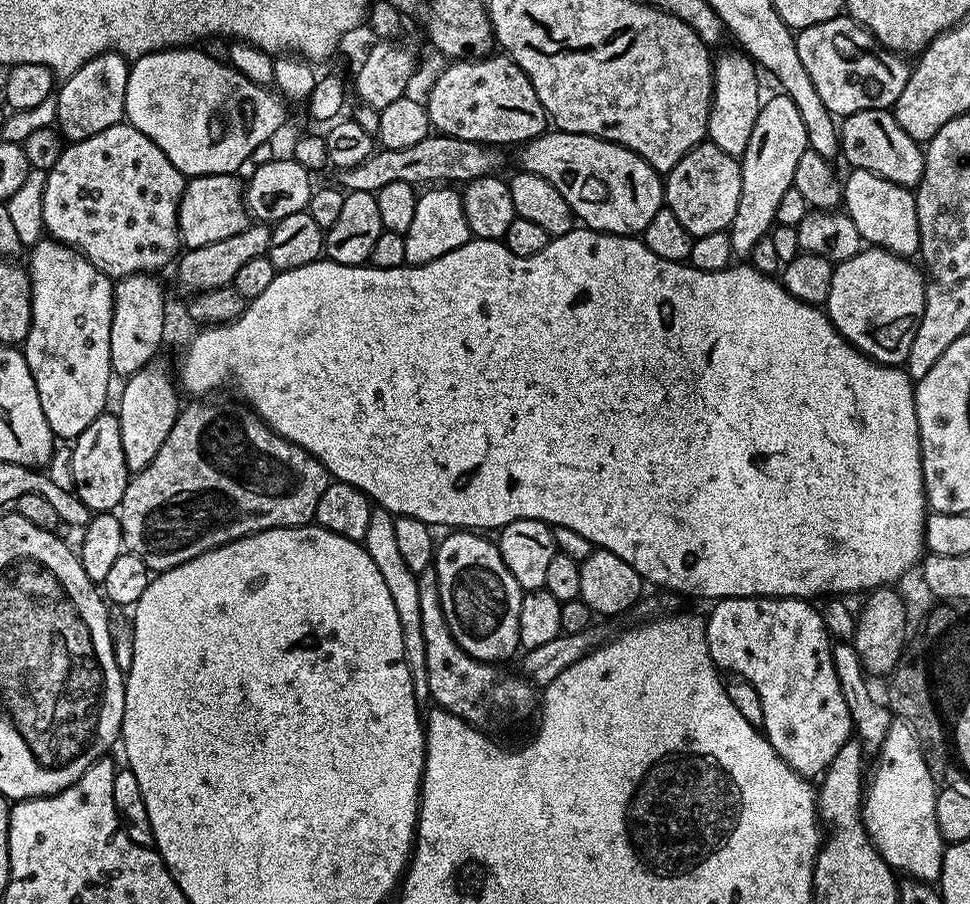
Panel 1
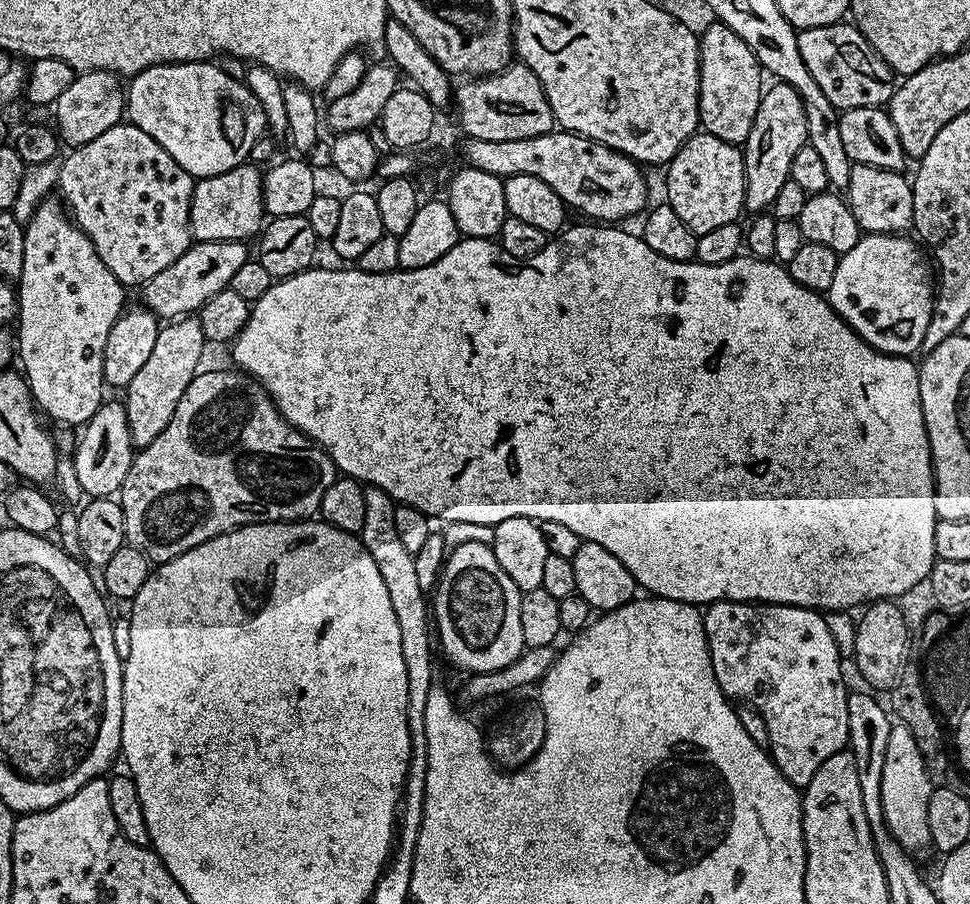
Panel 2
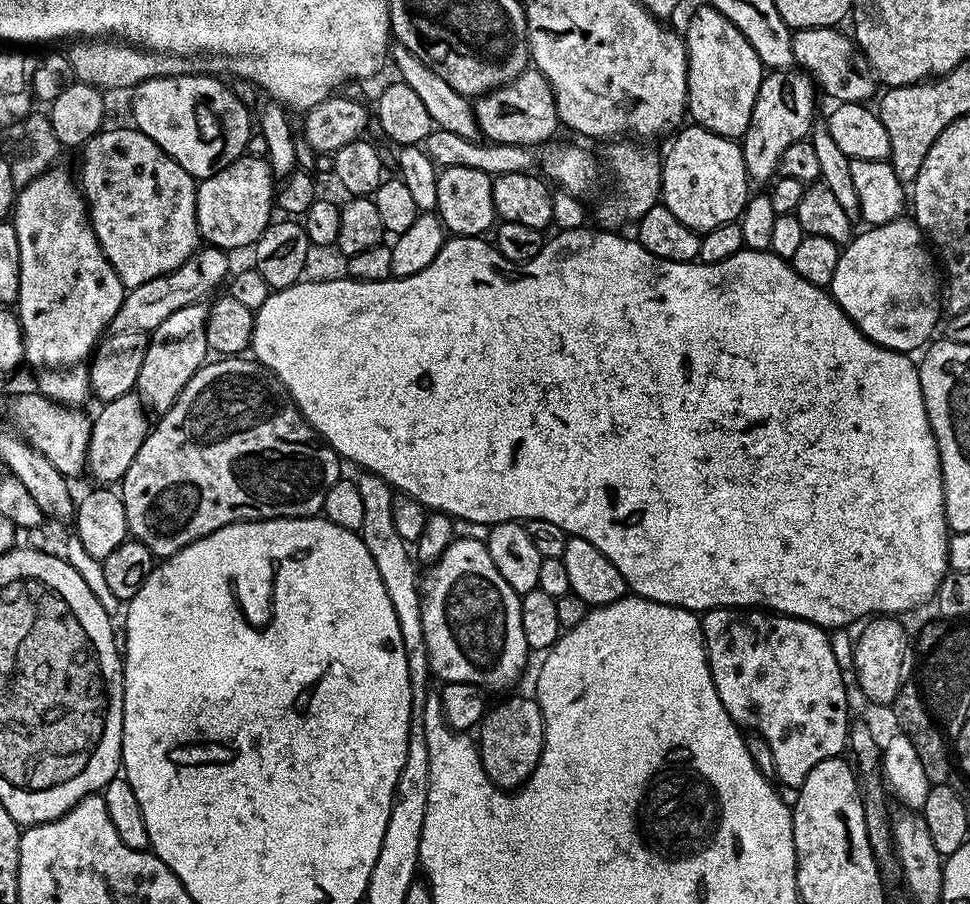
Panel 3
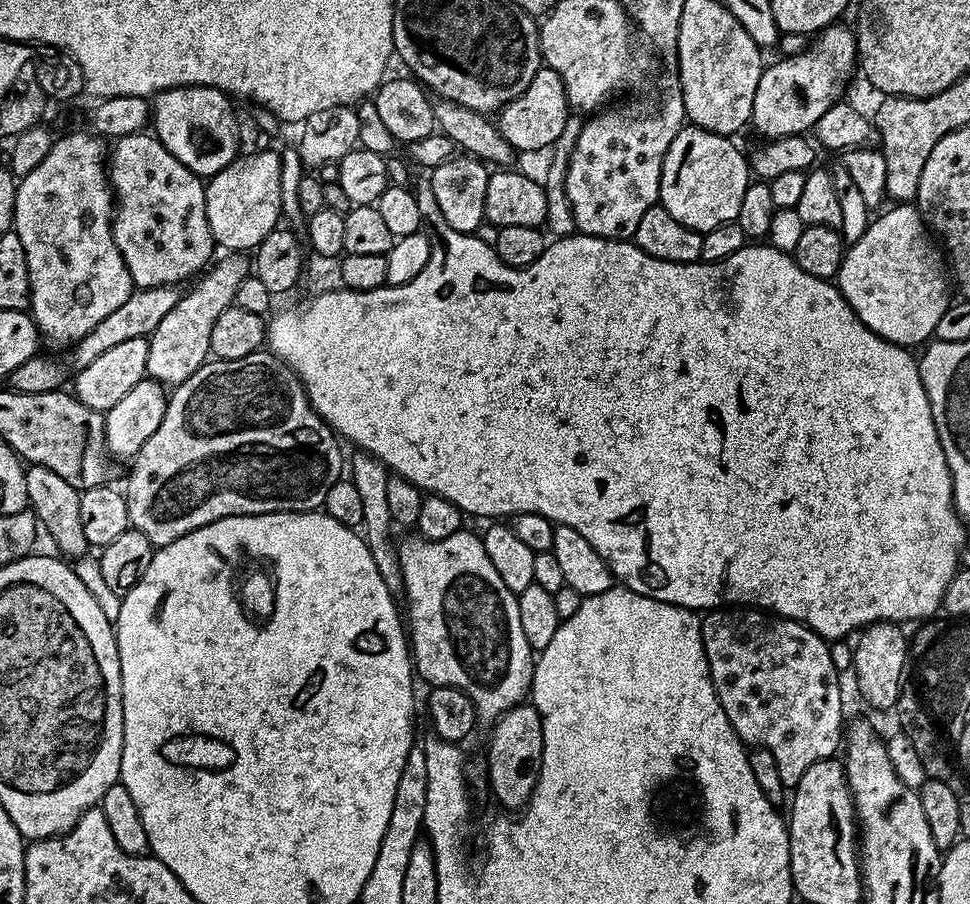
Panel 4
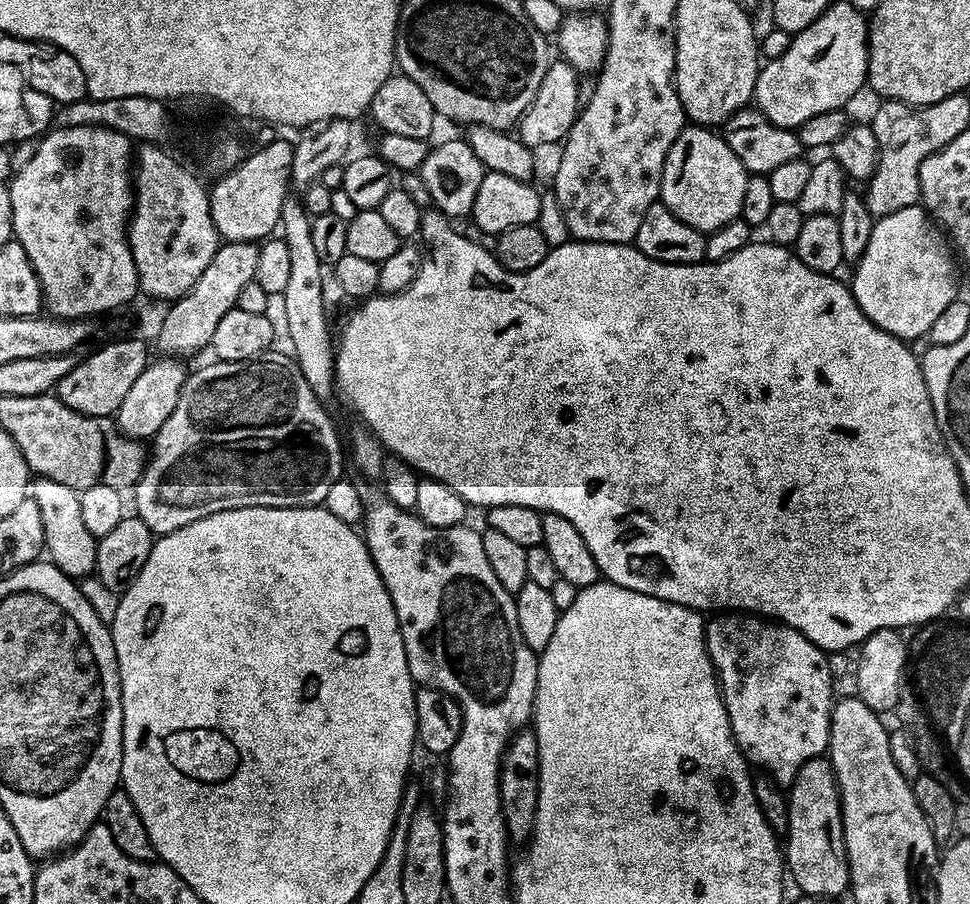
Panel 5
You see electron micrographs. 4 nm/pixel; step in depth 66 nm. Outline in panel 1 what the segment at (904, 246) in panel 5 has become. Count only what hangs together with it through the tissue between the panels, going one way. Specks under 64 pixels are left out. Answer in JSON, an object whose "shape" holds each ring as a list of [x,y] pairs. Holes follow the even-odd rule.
{"shape":[[[868,246],[854,258],[839,261],[832,269],[826,305],[832,325],[859,352],[878,364],[903,365],[914,343],[914,334],[918,334],[924,313],[926,276],[912,263],[911,259],[895,256],[884,248]]]}

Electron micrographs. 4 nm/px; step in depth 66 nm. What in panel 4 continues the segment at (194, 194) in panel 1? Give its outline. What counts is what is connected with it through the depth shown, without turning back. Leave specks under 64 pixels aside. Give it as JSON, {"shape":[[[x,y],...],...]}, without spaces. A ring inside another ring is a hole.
{"shape":[[[252,150],[249,156],[237,155],[221,172],[213,174],[204,189],[206,194],[206,222],[210,222],[210,234],[217,245],[220,244],[232,254],[244,254],[257,248],[266,234],[278,227],[282,220],[282,162],[276,150]]]}

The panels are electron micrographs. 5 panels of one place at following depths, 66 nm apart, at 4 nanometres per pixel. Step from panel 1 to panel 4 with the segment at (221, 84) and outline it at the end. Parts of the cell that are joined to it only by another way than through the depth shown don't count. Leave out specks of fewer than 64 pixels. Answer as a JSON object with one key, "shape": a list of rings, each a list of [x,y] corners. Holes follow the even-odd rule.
{"shape":[[[178,87],[159,92],[152,100],[150,118],[158,140],[184,166],[201,178],[211,178],[235,160],[238,149],[238,122],[227,93],[214,87]]]}

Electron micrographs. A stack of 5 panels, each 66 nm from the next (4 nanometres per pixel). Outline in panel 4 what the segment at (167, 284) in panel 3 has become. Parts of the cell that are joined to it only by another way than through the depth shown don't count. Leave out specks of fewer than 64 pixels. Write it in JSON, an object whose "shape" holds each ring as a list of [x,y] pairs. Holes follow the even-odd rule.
{"shape":[[[158,286],[157,288],[141,288],[132,291],[130,298],[126,298],[126,302],[122,302],[122,306],[118,306],[118,310],[113,310],[107,318],[102,318],[102,322],[98,322],[98,326],[94,326],[94,330],[90,330],[90,334],[86,334],[71,345],[69,352],[72,353],[69,356],[37,354],[31,356],[26,362],[22,362],[22,366],[18,366],[11,374],[11,391],[22,394],[46,394],[63,389],[67,385],[64,383],[67,380],[69,383],[73,374],[86,370],[86,366],[90,366],[90,362],[94,362],[94,358],[106,354],[106,350],[119,346],[121,342],[130,342],[130,338],[151,336],[152,331],[158,326],[158,322],[162,322],[162,318],[166,318],[166,314],[170,314],[170,310],[174,310],[174,306],[178,306],[181,295],[181,289],[176,286]]]}

